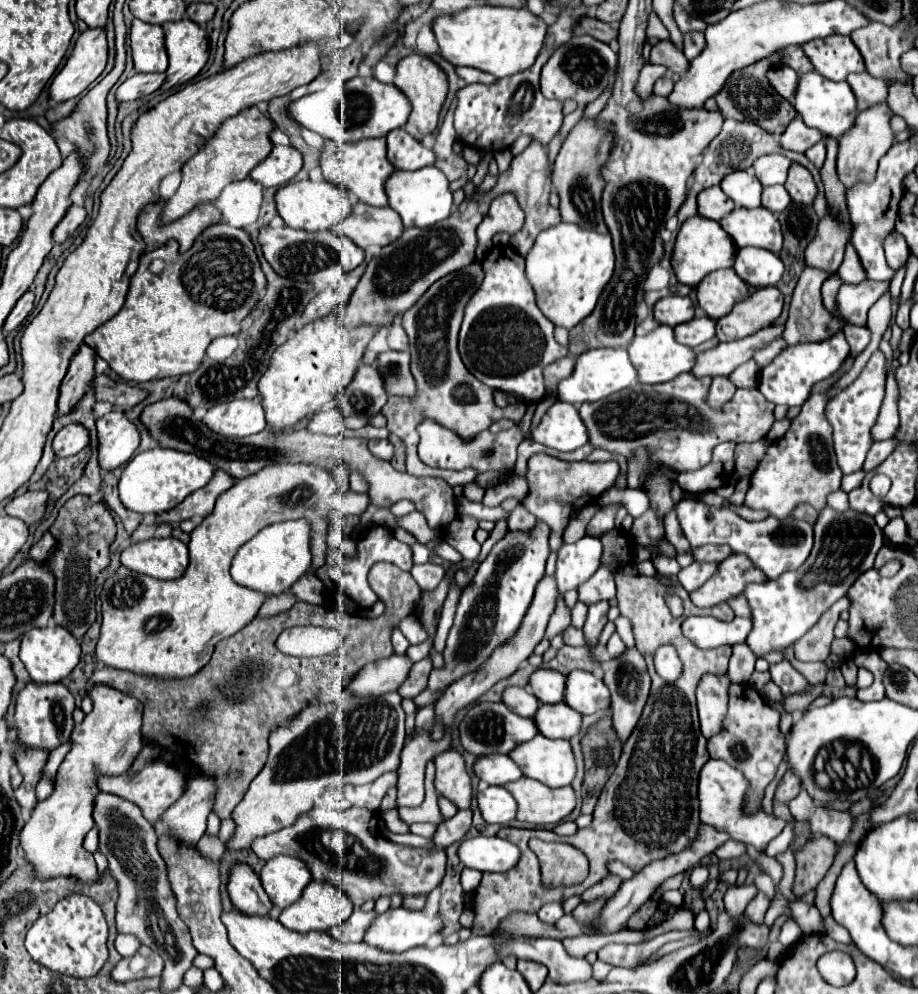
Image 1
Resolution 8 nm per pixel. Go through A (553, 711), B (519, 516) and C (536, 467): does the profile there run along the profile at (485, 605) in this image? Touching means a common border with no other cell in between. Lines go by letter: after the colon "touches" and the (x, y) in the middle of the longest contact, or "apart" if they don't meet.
A: apart
B: touches (523, 530)
C: touches (549, 529)

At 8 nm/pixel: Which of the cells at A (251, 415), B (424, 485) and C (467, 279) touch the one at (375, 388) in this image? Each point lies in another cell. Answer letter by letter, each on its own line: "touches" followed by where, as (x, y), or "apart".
A: apart
B: apart
C: touches (385, 403)

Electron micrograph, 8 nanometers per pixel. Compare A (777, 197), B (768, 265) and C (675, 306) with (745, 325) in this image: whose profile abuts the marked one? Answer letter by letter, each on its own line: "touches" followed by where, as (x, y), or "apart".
A: apart
B: touches (765, 286)
C: apart

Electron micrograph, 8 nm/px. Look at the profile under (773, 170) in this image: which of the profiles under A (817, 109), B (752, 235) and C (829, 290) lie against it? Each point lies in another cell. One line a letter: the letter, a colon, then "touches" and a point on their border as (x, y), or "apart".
A: apart
B: apart
C: apart

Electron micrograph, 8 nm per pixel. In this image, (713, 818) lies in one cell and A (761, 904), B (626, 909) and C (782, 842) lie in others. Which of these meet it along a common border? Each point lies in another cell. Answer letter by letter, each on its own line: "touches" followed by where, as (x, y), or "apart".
A: apart
B: touches (717, 828)
C: touches (773, 838)

